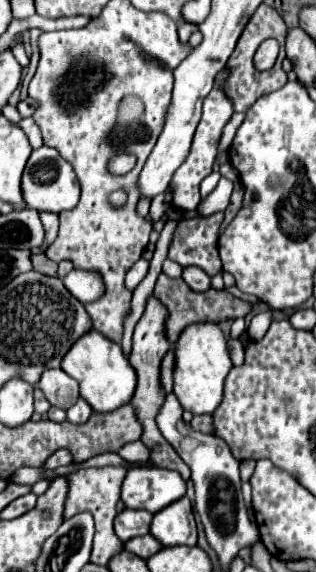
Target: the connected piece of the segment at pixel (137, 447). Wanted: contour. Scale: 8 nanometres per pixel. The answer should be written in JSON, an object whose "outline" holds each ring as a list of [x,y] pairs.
{"outline":[[[132,441],[128,445],[124,445],[118,455],[124,459],[124,461],[132,461],[132,463],[138,463],[138,461],[148,461],[150,459],[150,451],[148,447],[142,443],[142,441]]]}

